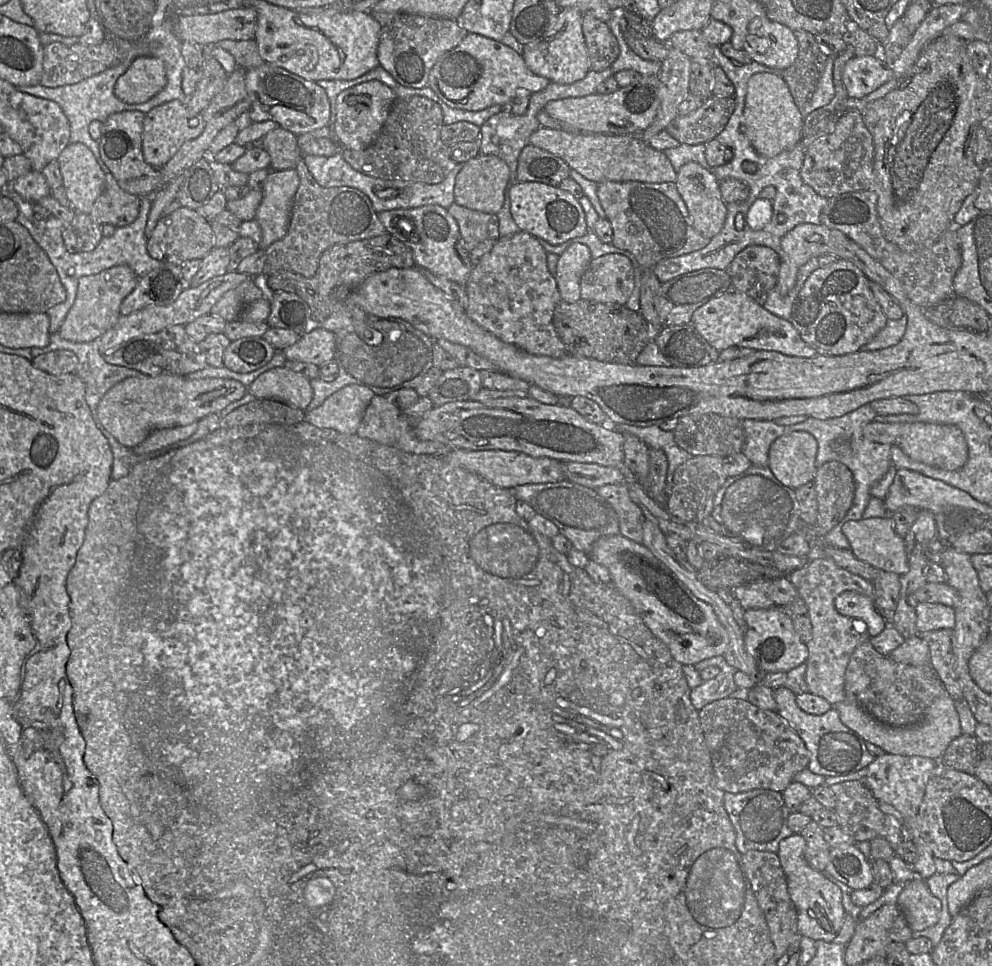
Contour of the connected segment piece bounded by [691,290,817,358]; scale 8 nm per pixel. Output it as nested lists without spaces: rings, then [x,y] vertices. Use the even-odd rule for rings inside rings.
[[[729,290],[715,298],[712,298],[707,303],[696,309],[693,313],[691,324],[718,352],[731,346],[738,346],[752,348],[755,351],[776,351],[794,357],[812,358],[817,355],[816,350],[803,341],[799,332],[790,321],[775,316],[746,294],[734,290]]]

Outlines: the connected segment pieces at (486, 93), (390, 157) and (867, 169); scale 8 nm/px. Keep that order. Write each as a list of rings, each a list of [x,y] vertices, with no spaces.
[[[468,33],[456,47],[437,60],[430,71],[428,87],[452,108],[480,111],[503,105],[522,92],[541,91],[549,83],[547,78],[532,73],[523,57],[509,46],[480,34]]]
[[[423,96],[397,98],[376,140],[361,150],[342,149],[346,162],[355,170],[384,180],[438,184],[456,166],[440,138],[443,113],[440,106]]]
[[[851,109],[836,122],[833,130],[815,140],[805,151],[802,180],[827,199],[844,193],[870,190],[873,180],[874,142],[861,113]]]

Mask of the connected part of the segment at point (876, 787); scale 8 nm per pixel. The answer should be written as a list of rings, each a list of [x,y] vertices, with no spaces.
[[[885,753],[877,756],[868,766],[867,775],[862,780],[870,788],[878,801],[891,804],[902,815],[907,838],[910,838],[917,848],[918,858],[912,865],[916,876],[926,880],[936,873],[934,855],[926,841],[918,834],[917,812],[923,800],[926,784],[932,770],[939,761],[923,756],[904,756]]]

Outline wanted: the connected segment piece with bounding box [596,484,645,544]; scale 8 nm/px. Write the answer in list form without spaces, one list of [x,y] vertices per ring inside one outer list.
[[[606,484],[597,488],[596,492],[616,513],[620,534],[642,544],[645,517],[641,508],[629,496],[627,485]]]

